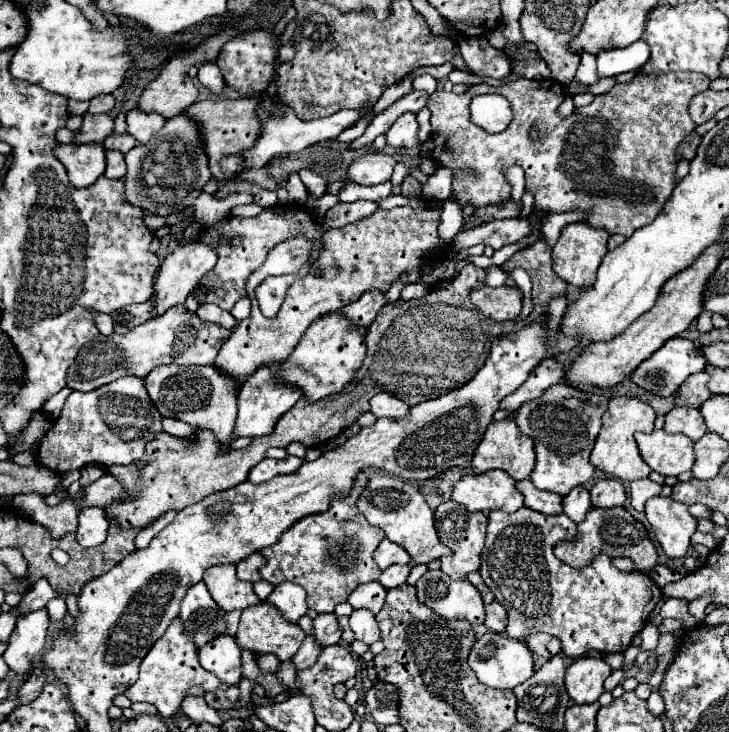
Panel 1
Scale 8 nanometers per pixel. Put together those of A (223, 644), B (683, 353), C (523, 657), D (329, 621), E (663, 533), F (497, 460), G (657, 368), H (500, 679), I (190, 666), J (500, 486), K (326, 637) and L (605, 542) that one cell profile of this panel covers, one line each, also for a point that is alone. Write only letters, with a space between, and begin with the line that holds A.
A
B G
C H
D K
E
F
I
J
L

